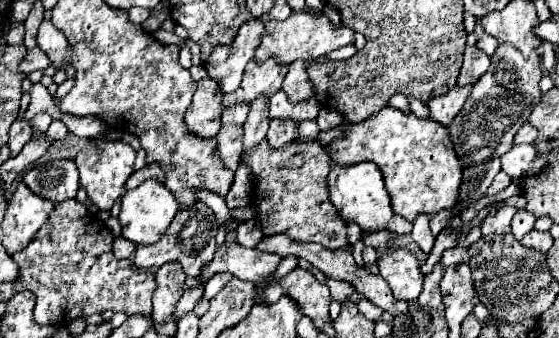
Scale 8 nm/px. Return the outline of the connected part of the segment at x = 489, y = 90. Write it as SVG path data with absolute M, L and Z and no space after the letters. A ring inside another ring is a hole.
M499 46L497 52L491 56L489 70L477 80L477 84L473 86L473 94L467 98L465 106L449 126L451 142L463 166L463 184L459 188L457 204L449 210L437 212L431 218L431 232L435 236L443 228L447 228L455 216L461 216L461 212L473 206L491 186L495 174L501 170L499 156L513 148L513 136L517 134L517 128L521 128L521 124L529 120L533 104L541 100L541 76L541 56L537 52L533 52L529 58L523 58L515 48Z

